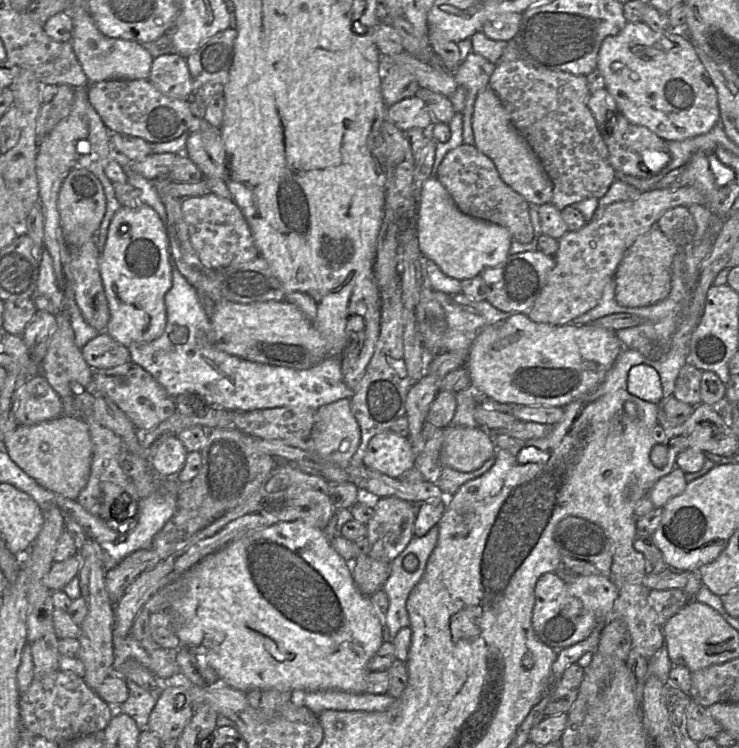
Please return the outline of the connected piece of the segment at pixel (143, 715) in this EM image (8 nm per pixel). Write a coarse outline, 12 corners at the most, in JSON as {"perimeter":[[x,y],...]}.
{"perimeter":[[126,680],[129,696],[114,708],[140,730],[148,724],[159,687],[146,690]]}

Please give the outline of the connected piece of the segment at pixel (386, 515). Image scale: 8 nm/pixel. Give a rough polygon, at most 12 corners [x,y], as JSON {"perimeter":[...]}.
{"perimeter":[[369,498],[369,556],[391,563],[413,535],[419,505]]}

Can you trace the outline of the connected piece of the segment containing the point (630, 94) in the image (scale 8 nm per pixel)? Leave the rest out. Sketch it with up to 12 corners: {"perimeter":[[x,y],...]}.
{"perimeter":[[627,22],[597,69],[618,111],[665,141],[720,123],[682,31]]}

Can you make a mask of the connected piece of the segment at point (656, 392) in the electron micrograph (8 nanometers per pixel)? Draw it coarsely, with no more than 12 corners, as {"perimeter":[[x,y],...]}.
{"perimeter":[[646,364],[632,367],[628,391],[642,400],[659,399],[659,373]]}

